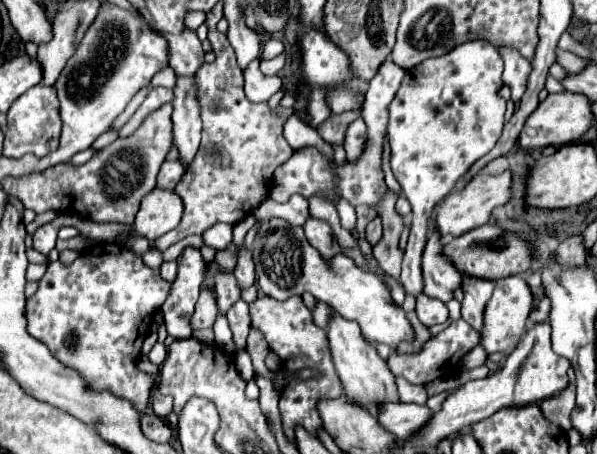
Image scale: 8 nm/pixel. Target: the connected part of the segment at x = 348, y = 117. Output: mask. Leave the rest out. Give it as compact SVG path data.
M362 107L356 109L356 113L340 113L340 115L332 115L330 119L326 119L324 123L320 123L316 129L320 133L320 137L330 143L330 145L342 145L344 143L344 131L348 129L348 125L362 117Z

